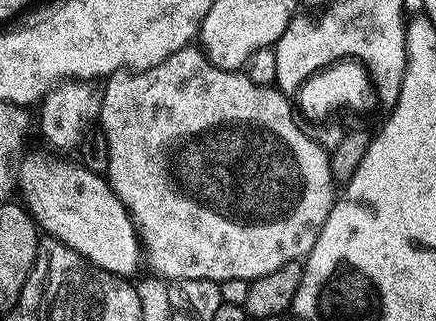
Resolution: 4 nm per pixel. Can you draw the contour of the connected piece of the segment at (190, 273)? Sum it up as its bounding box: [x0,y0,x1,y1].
[98,47,336,283]

